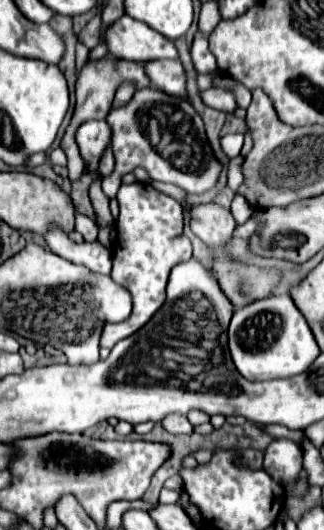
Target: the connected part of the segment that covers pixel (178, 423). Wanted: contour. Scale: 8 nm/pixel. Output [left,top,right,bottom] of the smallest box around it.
[160,414,192,434]

